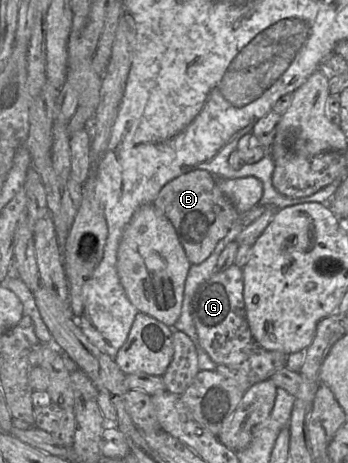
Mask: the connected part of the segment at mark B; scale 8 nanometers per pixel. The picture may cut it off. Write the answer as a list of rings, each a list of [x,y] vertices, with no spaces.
[[[193,170],[168,182],[158,193],[153,205],[172,223],[186,256],[192,265],[205,261],[223,239],[240,214],[221,192],[214,175]]]

